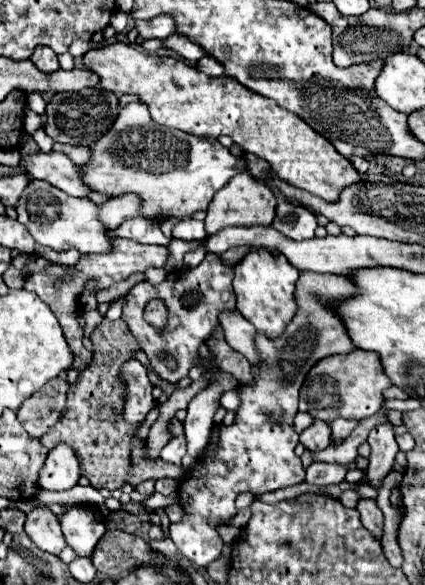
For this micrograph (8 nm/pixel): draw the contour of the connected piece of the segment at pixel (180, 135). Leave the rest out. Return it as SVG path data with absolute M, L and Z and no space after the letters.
M131 102L127 104L115 124L109 128L109 132L97 140L93 146L93 156L87 166L81 166L83 182L95 188L101 194L111 194L111 196L121 196L125 192L137 192L143 198L143 210L141 216L145 218L187 218L197 212L191 208L199 208L199 212L205 212L209 202L213 200L213 194L223 188L235 174L239 172L249 172L245 158L233 156L227 148L223 148L215 138L211 136L191 136L173 128L159 126L151 120L149 110L143 102Z

